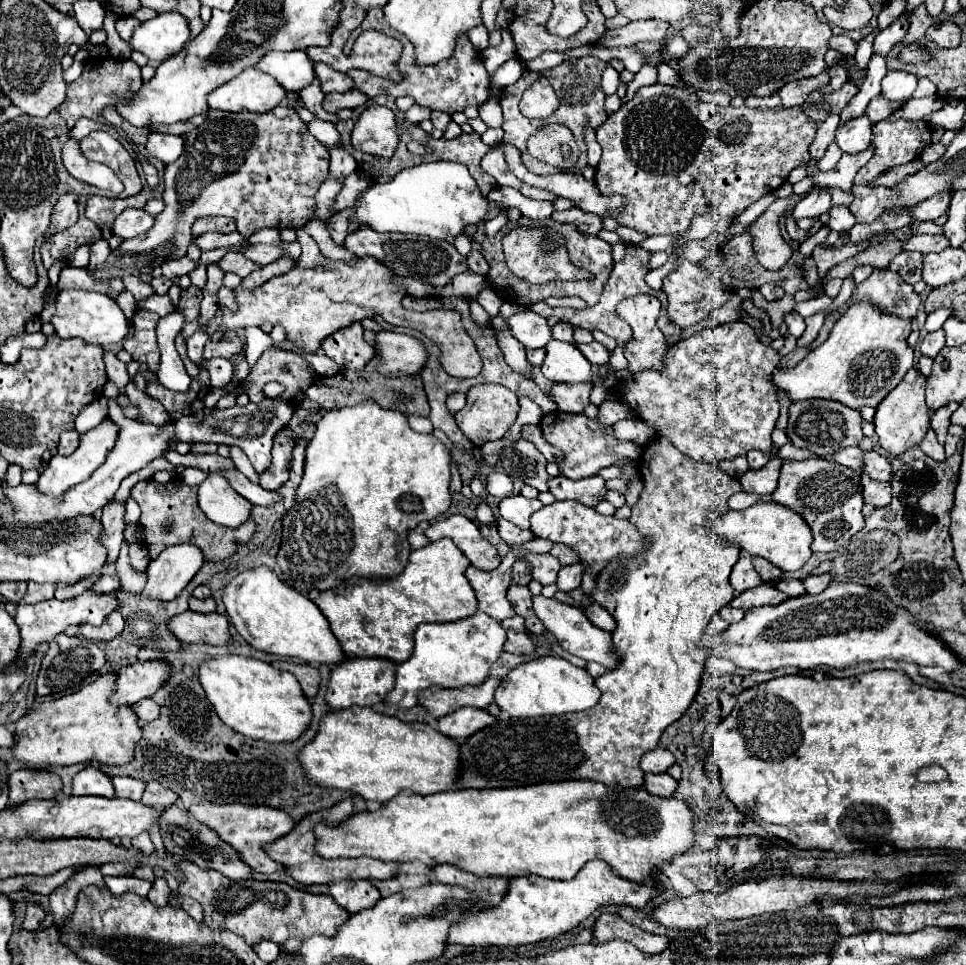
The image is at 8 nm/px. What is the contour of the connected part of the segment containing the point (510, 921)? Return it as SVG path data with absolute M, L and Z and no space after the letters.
M591 860L579 874L567 882L525 876L511 878L503 902L491 910L469 914L459 924L451 926L449 942L463 946L521 946L547 938L557 938L581 922L585 922L595 910L603 906L631 906L641 910L651 898L661 894L655 884L639 884L615 876L601 860Z

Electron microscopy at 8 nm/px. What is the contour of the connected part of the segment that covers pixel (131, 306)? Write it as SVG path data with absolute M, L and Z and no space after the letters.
M123 290L123 292L119 294L119 298L117 298L117 304L119 304L119 306L121 306L121 310L125 312L125 316L131 320L131 318L133 318L133 314L135 314L135 310L137 310L135 298L133 298L127 290Z

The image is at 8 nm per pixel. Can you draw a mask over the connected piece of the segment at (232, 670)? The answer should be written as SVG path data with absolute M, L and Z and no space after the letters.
M245 656L209 658L199 670L199 680L217 716L229 728L247 738L265 740L269 744L295 742L311 724L311 704L297 678L291 672L281 672L267 662Z

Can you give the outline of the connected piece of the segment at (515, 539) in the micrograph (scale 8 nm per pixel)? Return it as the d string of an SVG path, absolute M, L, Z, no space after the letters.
M499 518L499 534L509 546L515 546L515 544L521 544L521 542L527 542L527 540L535 538L531 534L531 530L521 530L521 528L517 528L515 524L511 524L503 518Z

